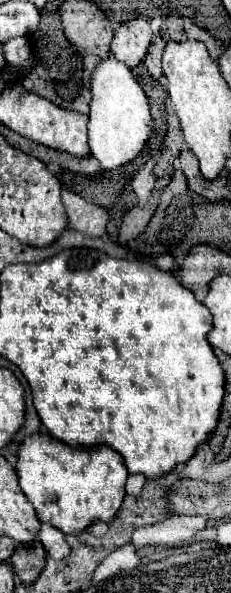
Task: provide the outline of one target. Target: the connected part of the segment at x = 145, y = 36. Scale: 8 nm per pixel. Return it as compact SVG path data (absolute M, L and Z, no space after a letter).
M134 18L130 22L124 22L112 40L112 56L116 60L124 62L130 70L134 70L146 56L148 46L152 42L152 30L150 22L144 18Z

